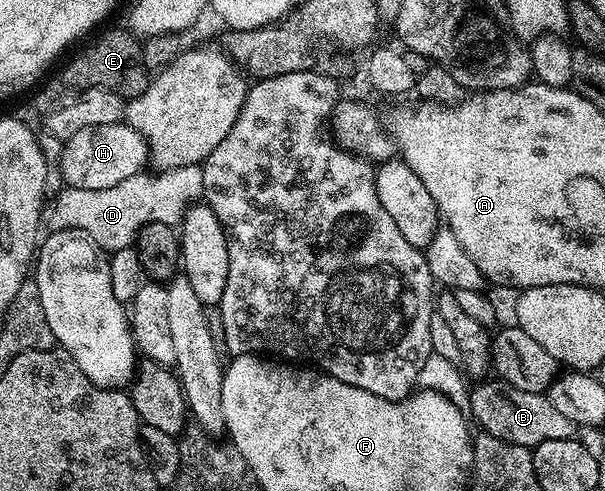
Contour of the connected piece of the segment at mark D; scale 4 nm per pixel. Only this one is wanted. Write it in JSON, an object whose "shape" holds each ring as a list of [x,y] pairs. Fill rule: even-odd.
{"shape":[[[198,164],[171,169],[167,173],[168,192],[144,192],[144,176],[140,174],[127,178],[127,180],[120,182],[116,186],[110,186],[109,189],[84,190],[65,187],[56,194],[58,196],[53,204],[51,201],[46,220],[47,223],[48,220],[52,223],[51,227],[55,230],[82,230],[90,238],[94,238],[94,242],[98,242],[100,248],[111,254],[123,248],[133,247],[136,235],[140,233],[142,226],[146,226],[150,222],[162,222],[169,226],[179,225],[183,221],[185,214],[188,213],[188,209],[203,197],[203,173],[203,167]]]}

